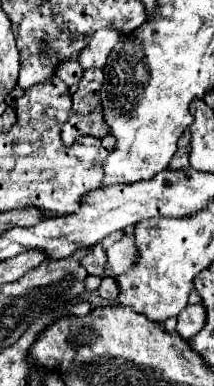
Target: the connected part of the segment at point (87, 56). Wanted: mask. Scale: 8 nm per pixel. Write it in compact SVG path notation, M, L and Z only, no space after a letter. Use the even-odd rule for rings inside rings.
M101 29L101 31L97 31L91 37L89 45L81 51L81 57L79 57L81 67L83 69L89 69L89 67L103 69L109 53L115 47L115 43L119 43L119 39L125 39L127 35L129 33L123 33L123 31L117 31L117 29Z

